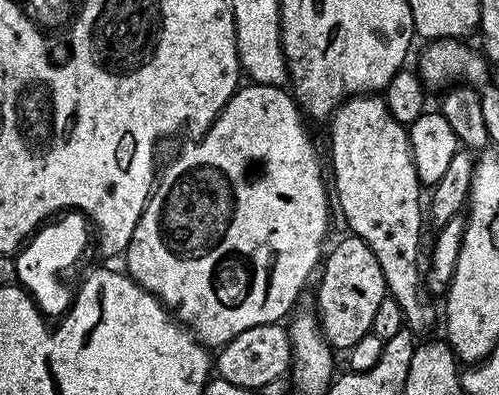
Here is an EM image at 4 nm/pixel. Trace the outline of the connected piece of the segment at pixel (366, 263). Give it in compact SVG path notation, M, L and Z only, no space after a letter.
M350 234L344 236L344 240L336 242L332 252L330 249L326 253L318 273L319 325L335 350L350 350L354 344L361 342L361 338L365 338L373 326L377 306L389 295L385 274L381 274L381 262L377 262L377 254L373 254L373 250L369 250L361 238Z

